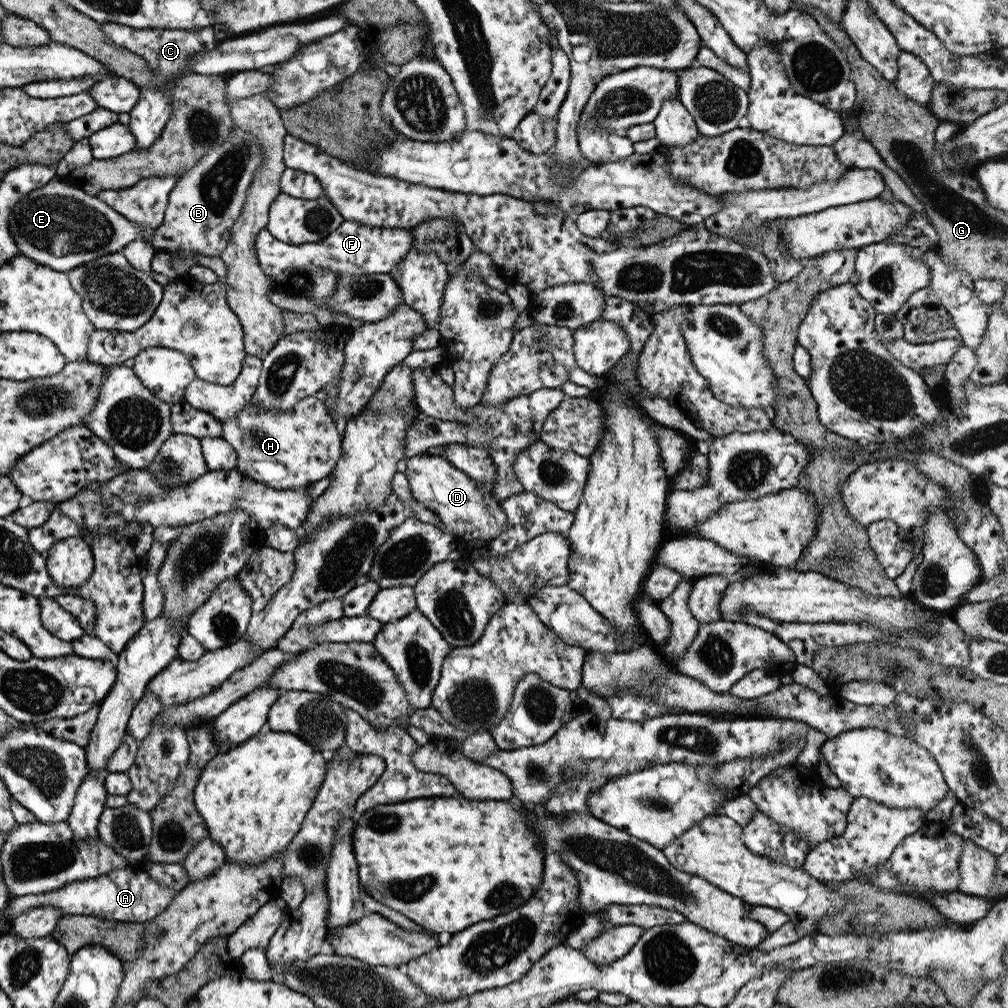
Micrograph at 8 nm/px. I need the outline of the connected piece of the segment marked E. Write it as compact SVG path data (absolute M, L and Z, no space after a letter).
M54 180L21 197L12 207L9 227L20 254L35 260L38 264L65 273L100 256L120 253L128 243L140 239L143 235L143 228L139 224L130 222L122 216L122 213L116 212L95 195L87 193L78 186L74 187L67 182L64 184L64 182L54 182Z

